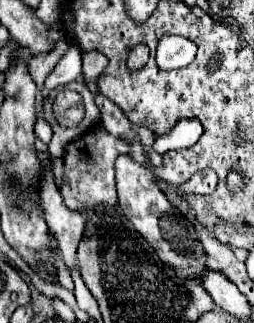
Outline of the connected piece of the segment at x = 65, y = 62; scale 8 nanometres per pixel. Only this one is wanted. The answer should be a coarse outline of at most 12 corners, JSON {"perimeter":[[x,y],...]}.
{"perimeter":[[75,45],[45,79],[43,99],[57,85],[81,75],[81,51]]}

